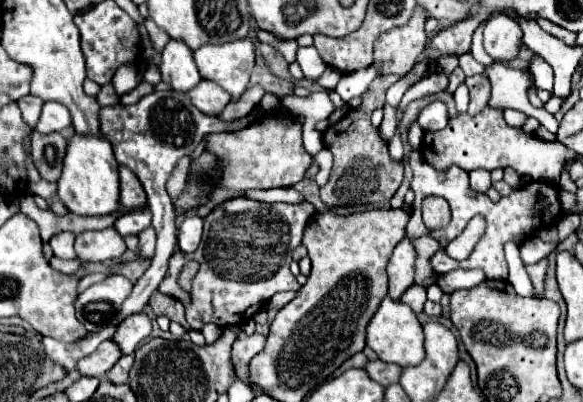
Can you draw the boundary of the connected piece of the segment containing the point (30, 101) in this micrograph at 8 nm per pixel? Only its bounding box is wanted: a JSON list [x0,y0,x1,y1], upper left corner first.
[18,95,44,129]

